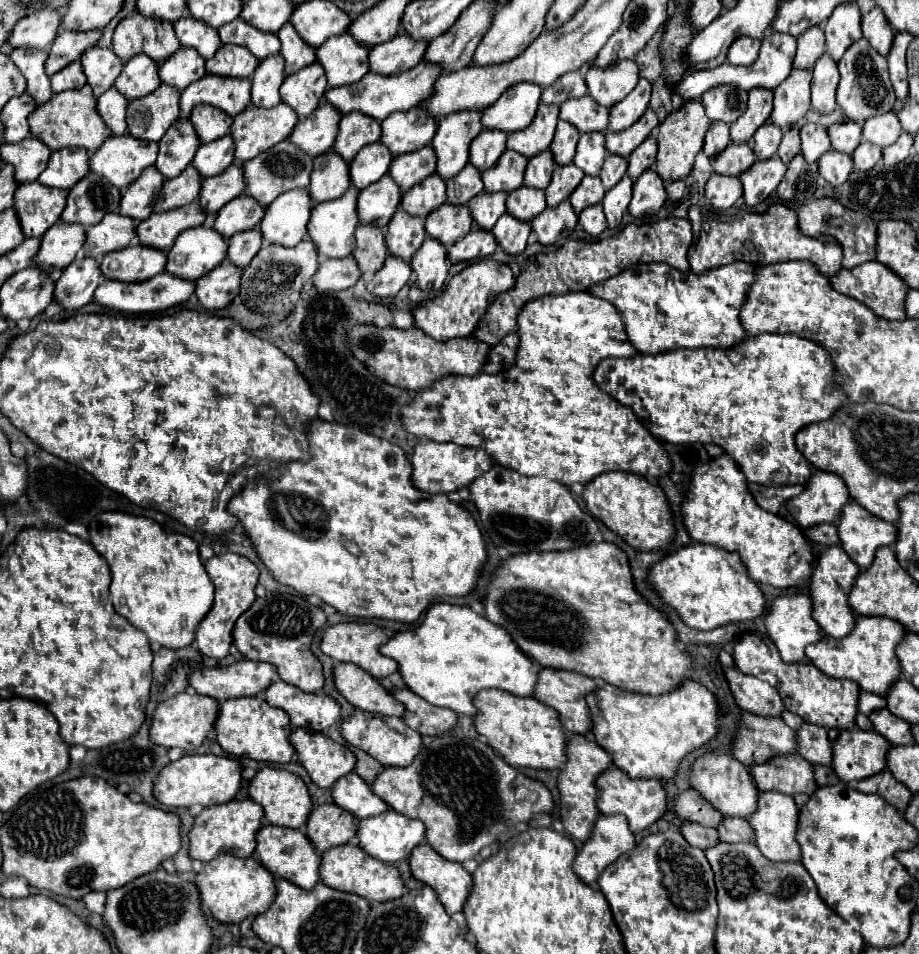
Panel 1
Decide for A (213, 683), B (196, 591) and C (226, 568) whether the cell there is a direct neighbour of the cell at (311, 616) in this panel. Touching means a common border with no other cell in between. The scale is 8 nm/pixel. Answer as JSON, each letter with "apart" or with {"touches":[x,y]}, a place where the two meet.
{"A":{"touches":[264,661]},"B":"apart","C":{"touches":[238,618]}}

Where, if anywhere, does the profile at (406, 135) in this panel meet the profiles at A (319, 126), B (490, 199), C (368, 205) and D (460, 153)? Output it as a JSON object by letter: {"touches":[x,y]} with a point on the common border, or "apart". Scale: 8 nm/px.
{"A":"apart","B":"apart","C":"apart","D":{"touches":[435,131]}}

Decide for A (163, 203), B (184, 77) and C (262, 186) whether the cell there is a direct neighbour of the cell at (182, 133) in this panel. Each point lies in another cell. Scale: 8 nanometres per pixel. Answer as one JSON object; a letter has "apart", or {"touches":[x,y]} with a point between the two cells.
{"A":{"touches":[180,172]},"B":"apart","C":"apart"}

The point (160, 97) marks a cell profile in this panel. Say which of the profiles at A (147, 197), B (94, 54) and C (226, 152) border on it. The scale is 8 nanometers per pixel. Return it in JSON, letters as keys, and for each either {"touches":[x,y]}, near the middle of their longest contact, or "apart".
{"A":"apart","B":"apart","C":"apart"}

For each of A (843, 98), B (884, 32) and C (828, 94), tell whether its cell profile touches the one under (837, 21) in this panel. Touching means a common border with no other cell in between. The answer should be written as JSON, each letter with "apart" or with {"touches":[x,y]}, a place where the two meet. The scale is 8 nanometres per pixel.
{"A":{"touches":[848,47]},"B":{"touches":[860,26]},"C":{"touches":[831,56]}}

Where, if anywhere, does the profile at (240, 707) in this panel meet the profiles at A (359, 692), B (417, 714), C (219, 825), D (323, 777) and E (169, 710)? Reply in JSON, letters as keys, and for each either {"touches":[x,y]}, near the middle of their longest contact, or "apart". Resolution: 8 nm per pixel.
{"A":"apart","B":"apart","C":"apart","D":{"touches":[290,742]},"E":{"touches":[216,716]}}

